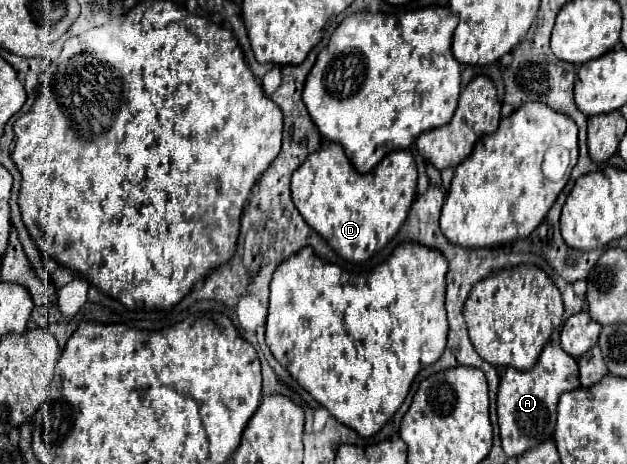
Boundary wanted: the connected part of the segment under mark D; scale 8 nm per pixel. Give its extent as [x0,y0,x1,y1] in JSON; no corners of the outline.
[292,142,416,262]

